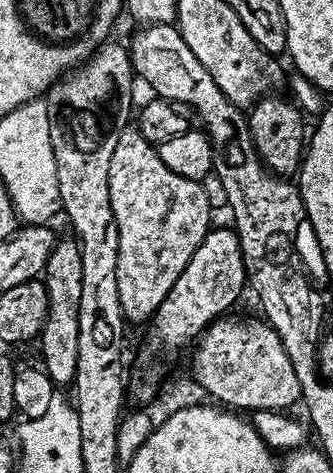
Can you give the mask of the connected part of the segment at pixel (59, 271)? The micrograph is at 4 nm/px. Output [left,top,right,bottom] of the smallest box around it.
[37,237,81,388]

